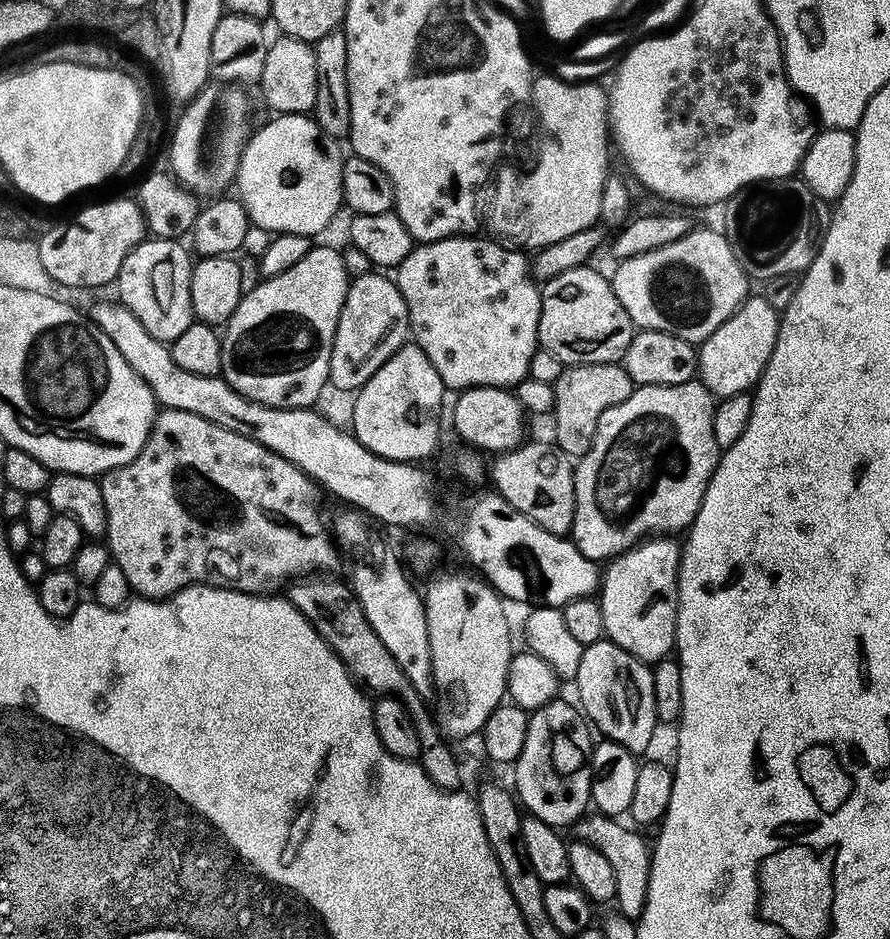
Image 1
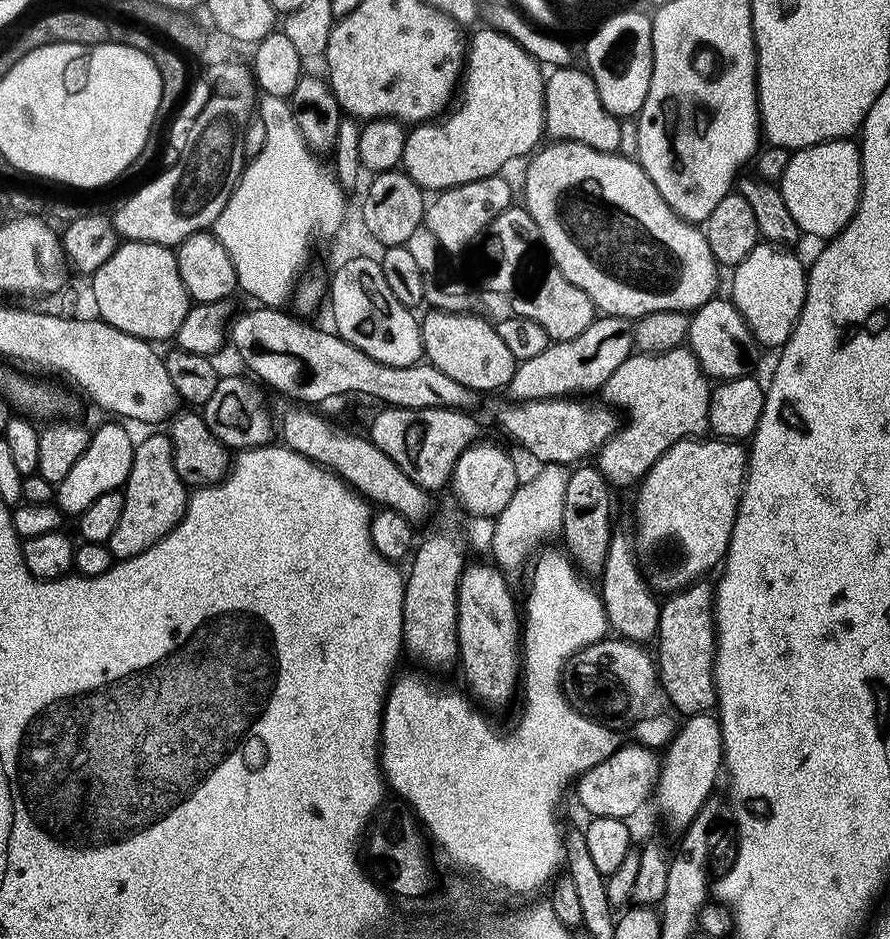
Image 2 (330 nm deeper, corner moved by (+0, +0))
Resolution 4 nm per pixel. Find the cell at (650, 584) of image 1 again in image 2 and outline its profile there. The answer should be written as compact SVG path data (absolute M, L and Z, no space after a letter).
M689 438L680 440L670 446L654 462L652 469L639 481L640 493L636 496L636 524L634 523L634 555L640 565L640 570L648 581L649 588L657 594L675 594L697 583L712 567L719 565L728 555L728 543L734 530L734 518L740 505L740 495L744 492L744 476L748 472L748 448L743 443L719 438Z

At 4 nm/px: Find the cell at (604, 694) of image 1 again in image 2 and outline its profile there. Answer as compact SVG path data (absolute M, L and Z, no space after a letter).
M617 523L613 527L604 570L599 580L598 591L600 599L604 601L609 629L617 637L633 642L648 642L660 628L662 604L657 593L649 588L648 581L640 570L634 555L634 532L629 525L627 528L626 525Z

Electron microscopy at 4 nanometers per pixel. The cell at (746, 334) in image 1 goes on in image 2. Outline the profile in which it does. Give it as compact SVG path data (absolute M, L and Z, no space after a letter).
M761 242L742 258L742 262L731 269L732 293L730 299L742 318L750 326L754 338L765 349L779 350L790 338L806 298L808 274L795 251L784 246Z

